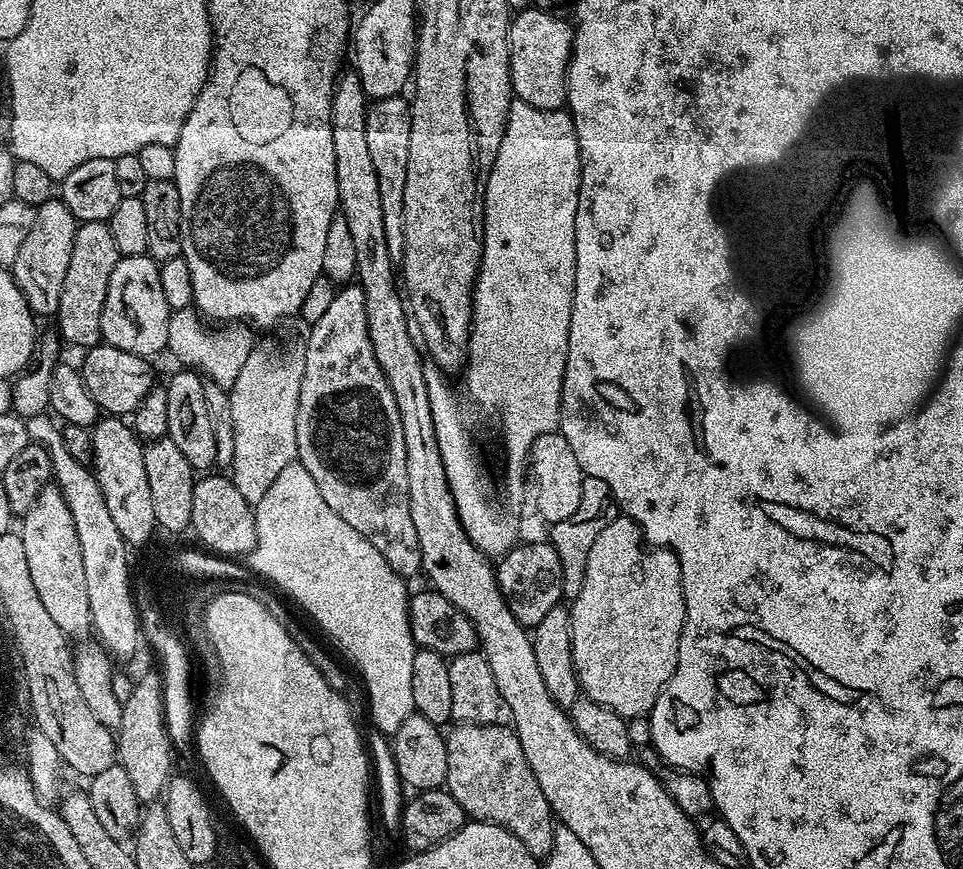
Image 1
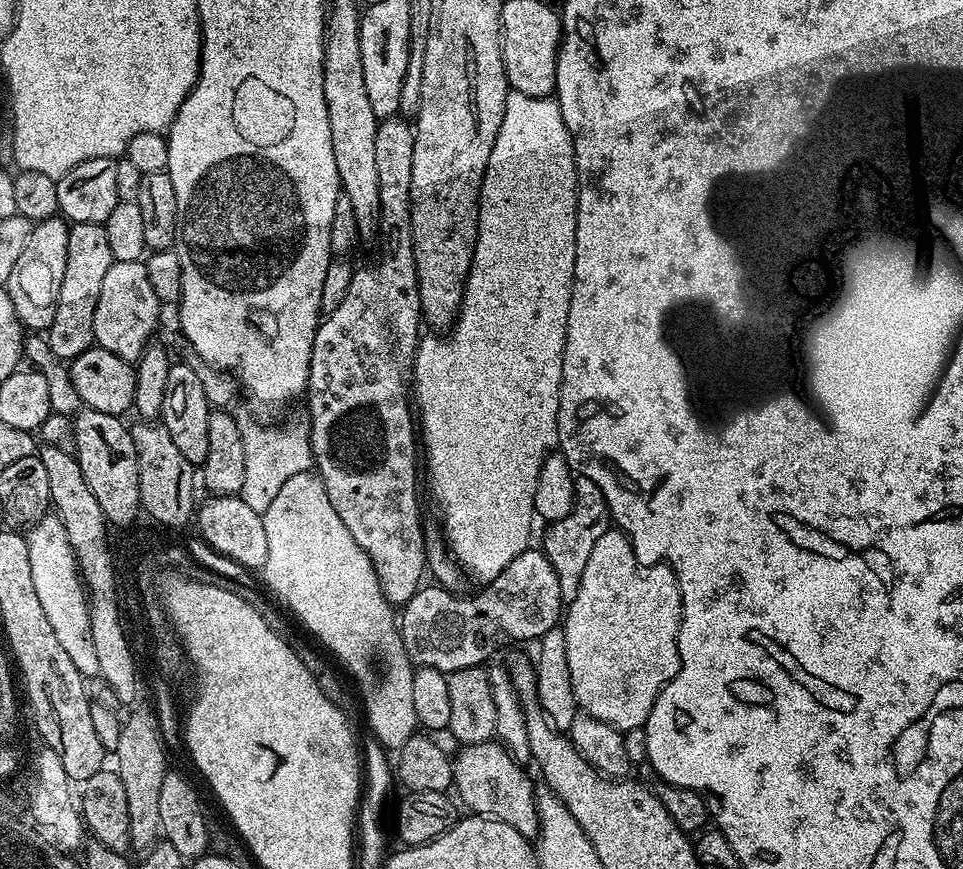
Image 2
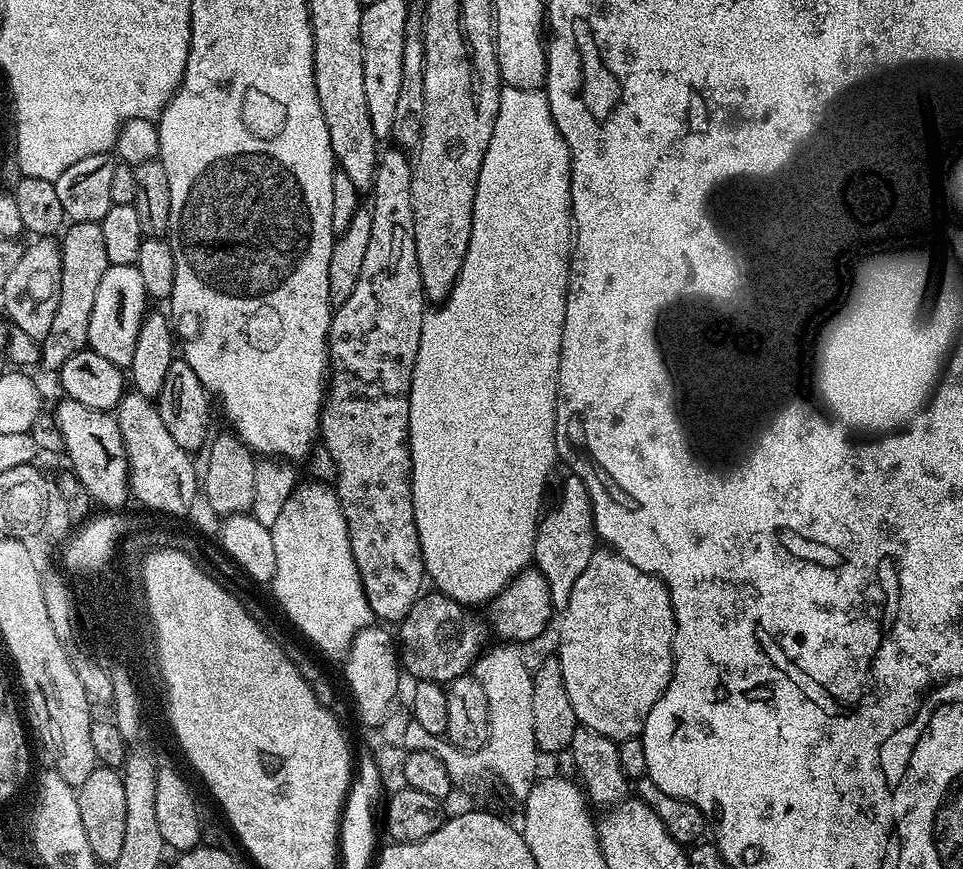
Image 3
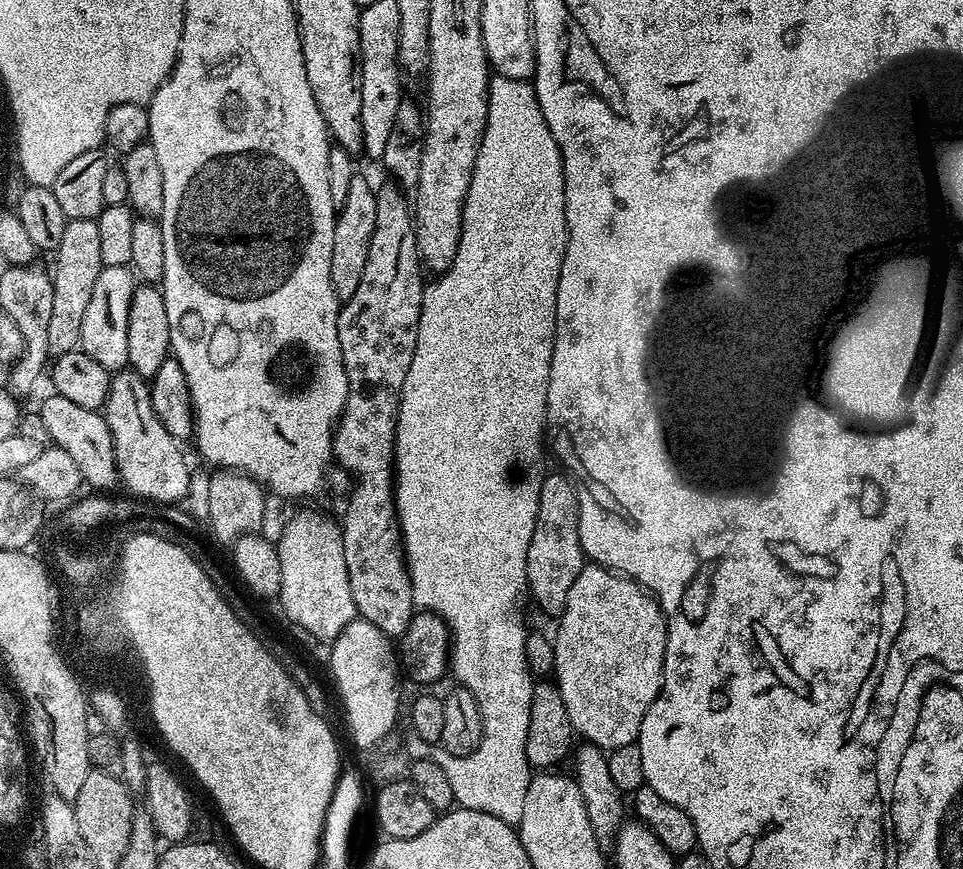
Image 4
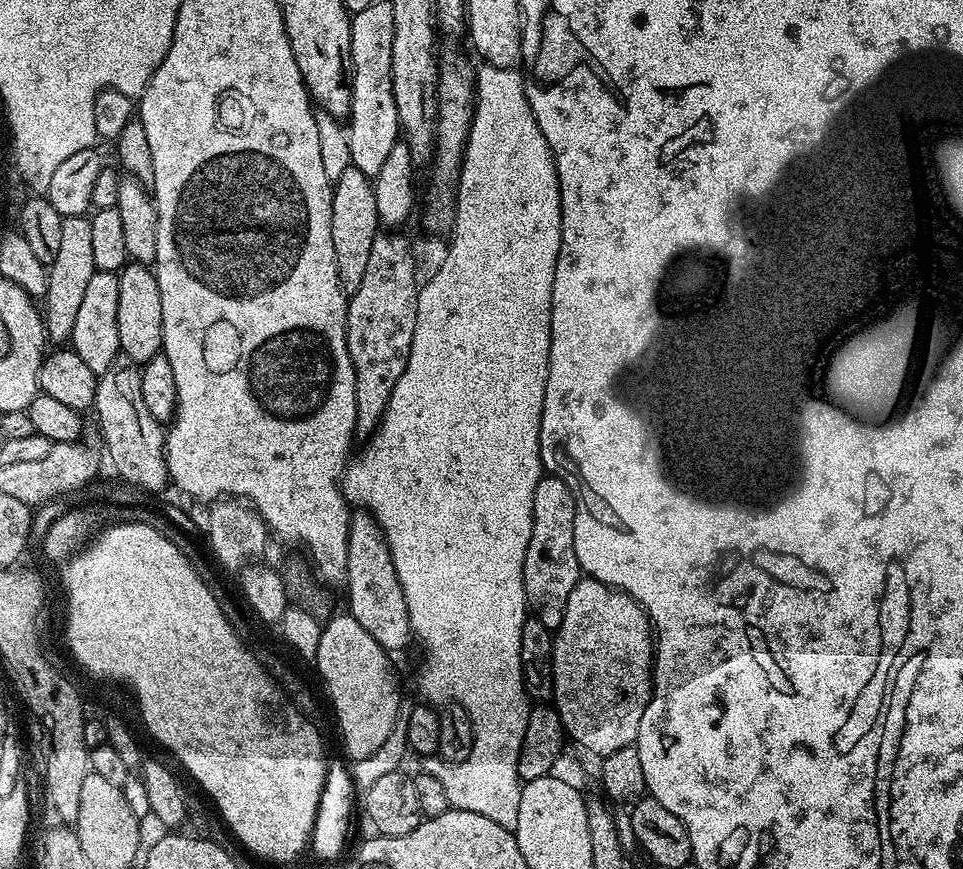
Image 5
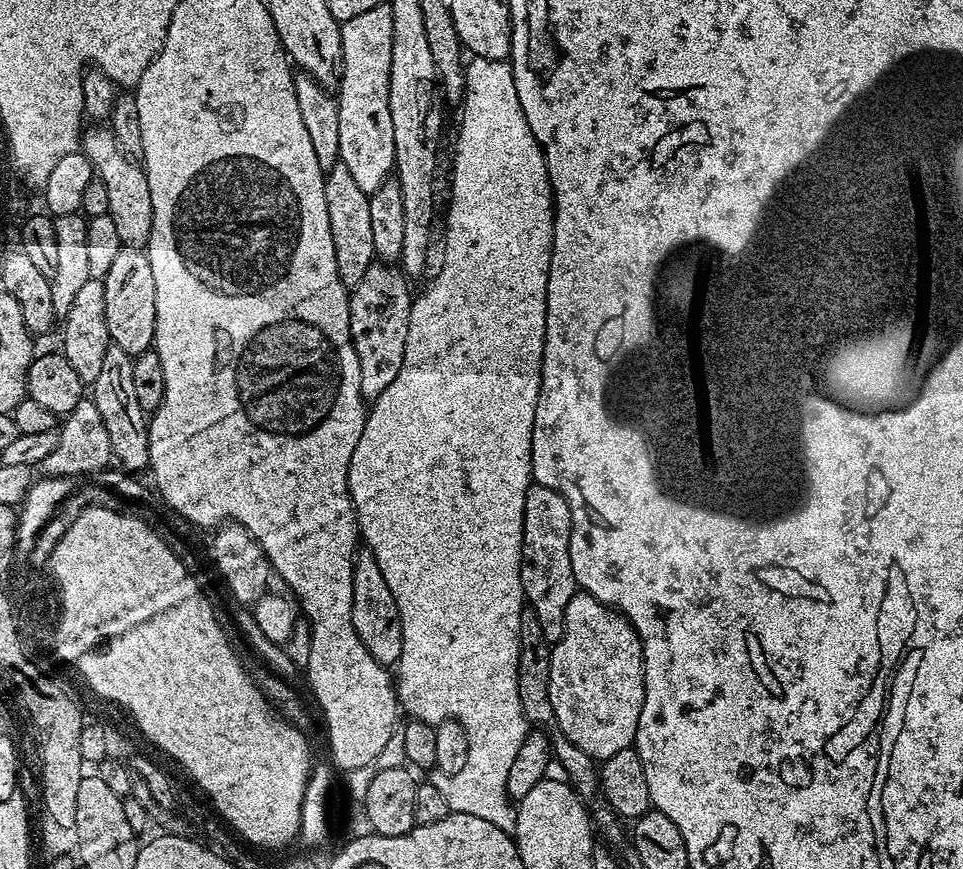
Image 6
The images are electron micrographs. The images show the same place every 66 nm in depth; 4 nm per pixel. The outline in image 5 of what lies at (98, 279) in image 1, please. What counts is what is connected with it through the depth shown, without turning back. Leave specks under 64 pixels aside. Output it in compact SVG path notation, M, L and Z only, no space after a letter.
M87 215L65 216L62 219L62 235L58 255L54 262L47 265L48 285L42 298L44 313L44 330L53 345L64 346L74 334L74 322L78 319L78 310L82 306L82 297L86 294L86 286L96 273L90 219Z

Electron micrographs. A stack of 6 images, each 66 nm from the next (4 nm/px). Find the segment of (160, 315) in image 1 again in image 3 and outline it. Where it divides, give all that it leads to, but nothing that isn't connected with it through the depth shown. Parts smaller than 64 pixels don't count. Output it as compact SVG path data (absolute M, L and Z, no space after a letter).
M109 264L98 285L94 310L90 310L88 348L102 354L106 362L114 362L114 366L127 370L130 362L134 362L134 342L138 342L138 330L142 330L142 322L149 308L150 298L146 294L146 286L142 286L142 274L138 274L135 264Z

